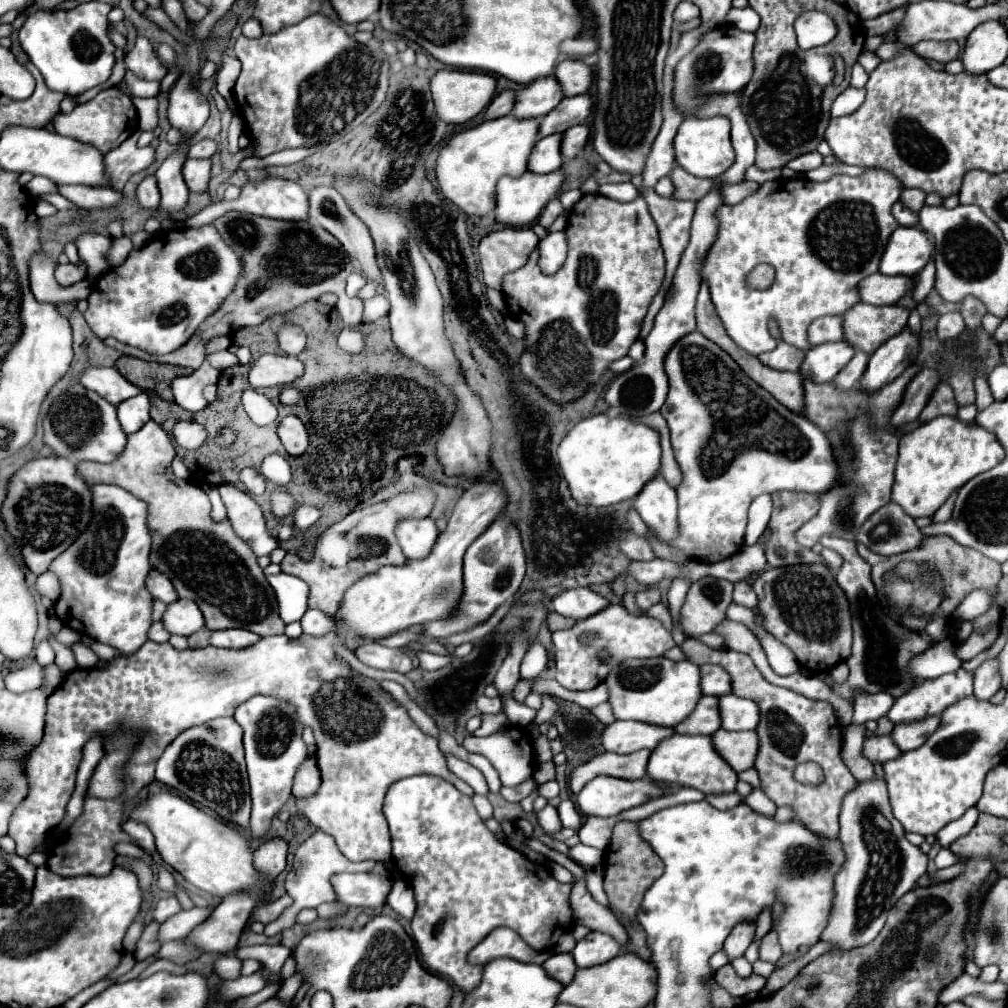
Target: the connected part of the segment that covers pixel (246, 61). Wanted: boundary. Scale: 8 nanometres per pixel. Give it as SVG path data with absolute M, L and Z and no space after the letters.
M318 13L282 29L280 33L262 35L258 39L248 39L244 35L238 37L236 57L242 61L242 73L234 87L234 99L248 135L256 139L258 157L284 149L330 145L364 123L366 117L386 99L390 75L386 53L380 49L368 49L354 37L348 37L340 25Z

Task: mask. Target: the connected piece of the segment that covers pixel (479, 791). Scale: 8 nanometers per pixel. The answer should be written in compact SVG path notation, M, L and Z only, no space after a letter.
M446 755L446 761L448 761L448 769L450 769L456 777L460 777L462 781L466 781L466 783L474 789L476 795L488 795L486 779L484 779L484 775L482 775L476 767L472 767L472 765L466 763L466 761L456 759L454 755Z

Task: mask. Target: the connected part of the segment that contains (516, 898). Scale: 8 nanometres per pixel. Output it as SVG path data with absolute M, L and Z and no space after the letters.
M414 775L396 781L384 799L384 815L392 833L392 857L408 877L416 897L416 915L412 919L412 938L430 971L456 983L462 991L480 981L480 965L466 961L468 951L480 943L492 929L506 925L538 951L552 949L558 939L572 929L574 915L570 905L572 883L560 883L546 865L530 861L524 853L496 839L480 821L472 799L462 795L452 783L434 775Z

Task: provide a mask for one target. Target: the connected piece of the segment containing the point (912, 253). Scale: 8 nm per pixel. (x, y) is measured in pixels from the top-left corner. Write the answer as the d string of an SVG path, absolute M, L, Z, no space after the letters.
M898 227L884 249L880 273L912 277L924 269L932 253L932 243L918 227Z

